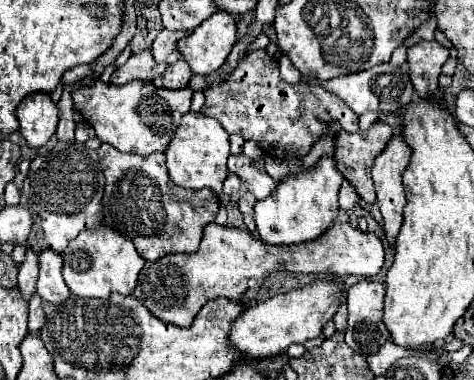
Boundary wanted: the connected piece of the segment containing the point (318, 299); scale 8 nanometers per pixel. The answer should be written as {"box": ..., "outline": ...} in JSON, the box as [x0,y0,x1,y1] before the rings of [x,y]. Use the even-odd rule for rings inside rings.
{"box":[228,281,344,359],"outline":[[[316,281],[302,289],[294,289],[256,305],[250,305],[232,323],[228,341],[238,347],[242,359],[270,359],[282,355],[290,345],[304,343],[322,333],[322,327],[338,311],[338,303],[344,297],[344,287],[336,281]]]}

